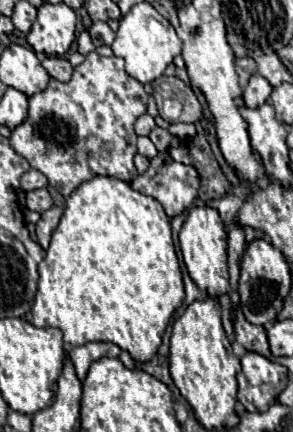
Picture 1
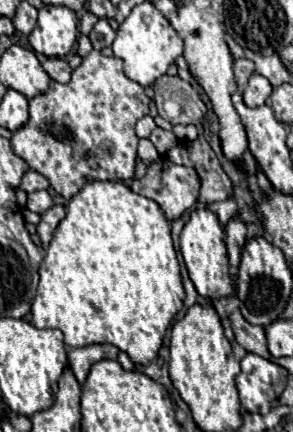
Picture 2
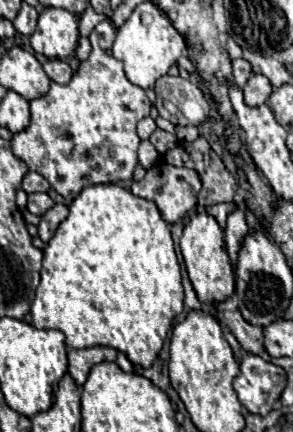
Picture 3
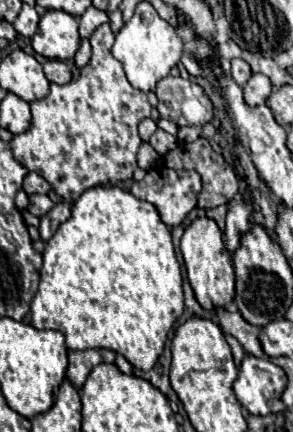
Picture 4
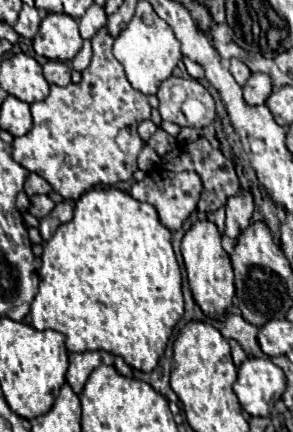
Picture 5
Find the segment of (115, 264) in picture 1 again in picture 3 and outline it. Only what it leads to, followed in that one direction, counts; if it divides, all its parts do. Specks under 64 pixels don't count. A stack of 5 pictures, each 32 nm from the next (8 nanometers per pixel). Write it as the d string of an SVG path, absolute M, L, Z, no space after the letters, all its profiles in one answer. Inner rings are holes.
M118 184L86 186L68 206L68 218L58 226L44 250L40 284L30 310L32 324L64 332L70 348L112 346L124 352L134 366L148 368L156 360L166 332L182 312L182 306L180 264L170 238L170 224L164 222L158 206Z

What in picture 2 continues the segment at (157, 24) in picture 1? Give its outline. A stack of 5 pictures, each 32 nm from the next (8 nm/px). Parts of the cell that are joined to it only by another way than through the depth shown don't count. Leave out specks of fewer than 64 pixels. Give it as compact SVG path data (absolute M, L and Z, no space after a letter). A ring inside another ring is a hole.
M142 2L132 8L132 12L120 24L116 32L116 40L112 44L114 54L124 60L126 76L142 86L150 86L154 84L156 78L164 76L168 66L174 64L174 60L182 54L182 48L184 48L184 42L180 40L176 30L150 2Z

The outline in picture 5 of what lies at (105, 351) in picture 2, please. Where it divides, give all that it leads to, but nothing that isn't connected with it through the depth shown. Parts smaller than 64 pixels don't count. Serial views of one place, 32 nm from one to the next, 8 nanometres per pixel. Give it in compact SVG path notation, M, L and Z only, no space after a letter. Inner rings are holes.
M104 350L72 352L70 354L70 366L66 372L66 382L74 388L76 394L80 394L90 372L100 364L112 364L112 362L114 362L114 354L104 352Z

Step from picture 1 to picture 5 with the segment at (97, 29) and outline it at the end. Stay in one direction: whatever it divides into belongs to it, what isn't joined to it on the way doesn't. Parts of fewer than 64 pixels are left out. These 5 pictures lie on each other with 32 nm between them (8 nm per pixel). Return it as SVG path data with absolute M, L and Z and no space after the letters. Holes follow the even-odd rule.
M102 26L90 42L94 54L82 80L62 88L52 84L50 94L32 104L32 130L12 142L12 156L20 166L44 176L56 194L74 202L88 188L116 186L132 178L138 168L136 156L144 146L136 128L152 110L148 98L128 84L122 64L112 56L114 38L108 28Z

